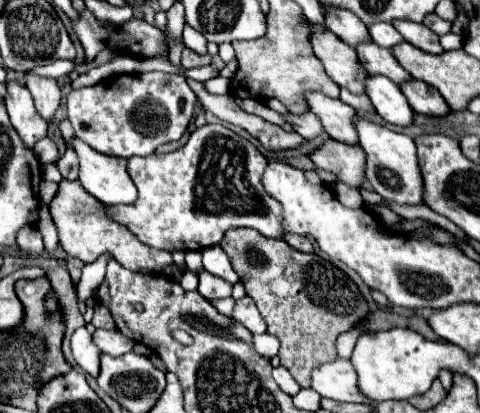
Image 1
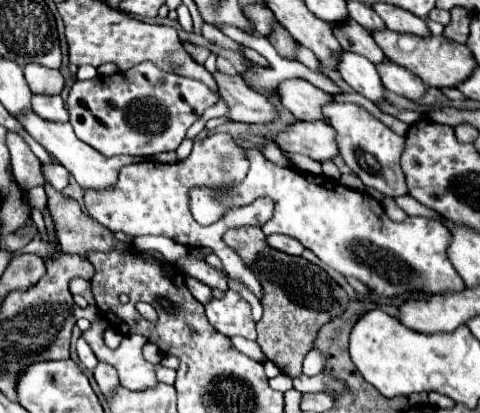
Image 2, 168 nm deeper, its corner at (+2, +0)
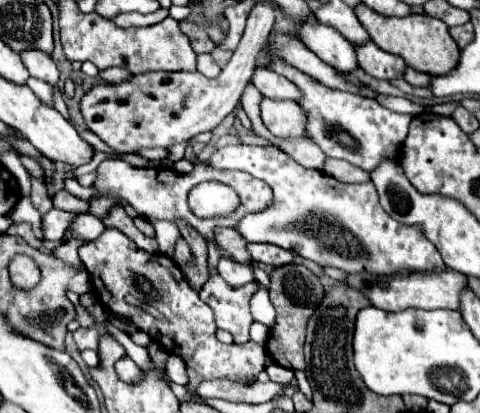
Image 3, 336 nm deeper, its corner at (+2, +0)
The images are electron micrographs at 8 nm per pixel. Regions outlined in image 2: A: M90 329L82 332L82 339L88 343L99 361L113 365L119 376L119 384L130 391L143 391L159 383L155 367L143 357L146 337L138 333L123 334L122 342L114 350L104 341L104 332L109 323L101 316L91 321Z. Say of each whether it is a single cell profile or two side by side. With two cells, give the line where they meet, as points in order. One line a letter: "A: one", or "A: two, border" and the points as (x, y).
A: one

